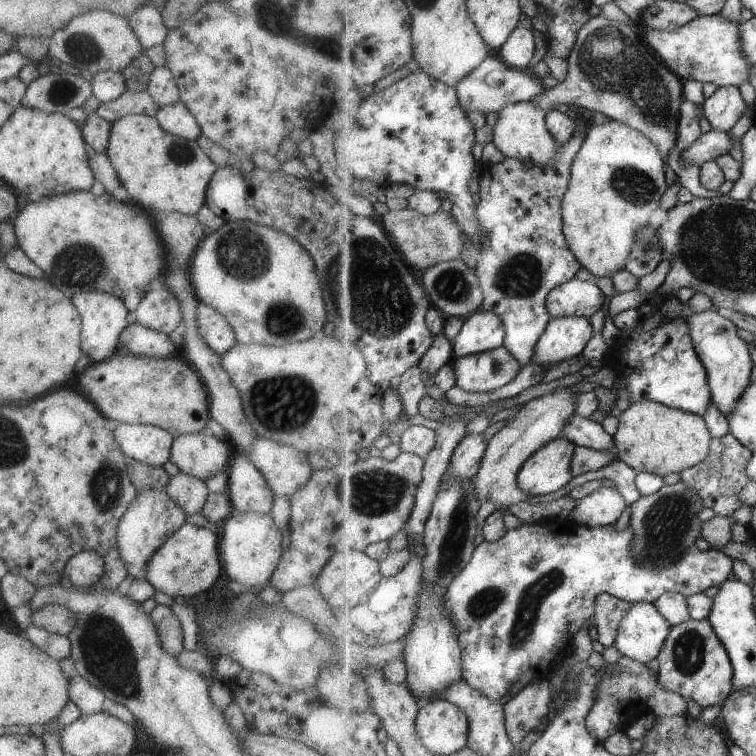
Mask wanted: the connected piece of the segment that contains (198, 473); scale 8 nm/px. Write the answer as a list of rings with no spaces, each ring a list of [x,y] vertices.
[[[204,431],[176,436],[170,446],[170,461],[180,472],[203,482],[226,470],[232,455],[226,439],[218,440]]]

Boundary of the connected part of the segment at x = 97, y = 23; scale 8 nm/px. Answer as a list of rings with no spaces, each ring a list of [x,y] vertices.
[[[89,10],[75,16],[67,22],[67,26],[53,32],[50,38],[48,54],[63,64],[77,68],[79,72],[87,70],[92,75],[99,71],[120,72],[134,56],[143,52],[137,37],[129,28],[128,19],[105,10]]]

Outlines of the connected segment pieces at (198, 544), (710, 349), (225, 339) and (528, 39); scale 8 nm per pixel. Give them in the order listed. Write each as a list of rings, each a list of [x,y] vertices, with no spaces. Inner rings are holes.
[[[185,522],[149,557],[145,565],[146,580],[149,581],[154,590],[169,594],[173,599],[176,596],[179,596],[179,598],[198,596],[201,592],[205,592],[207,588],[211,588],[211,584],[221,574],[221,561],[219,561],[219,550],[217,548],[217,536],[214,529],[211,530]]]
[[[710,308],[700,313],[692,313],[687,320],[690,326],[690,335],[696,344],[696,351],[699,353],[705,368],[708,369],[712,397],[714,398],[713,404],[729,422],[729,417],[736,409],[738,400],[741,400],[743,393],[751,384],[751,370],[753,370],[755,364],[752,359],[750,344],[739,336],[739,330],[737,330],[738,326],[729,317],[724,318],[721,316],[718,310],[714,311]]]
[[[199,302],[196,306],[197,332],[207,347],[221,356],[235,343],[233,329],[229,323],[209,305]]]
[[[516,28],[500,48],[500,55],[509,66],[528,70],[527,64],[535,56],[535,44],[537,38],[533,34],[533,28]]]

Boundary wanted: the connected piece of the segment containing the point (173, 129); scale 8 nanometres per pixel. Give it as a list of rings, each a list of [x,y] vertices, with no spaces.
[[[181,101],[158,108],[154,117],[165,132],[183,140],[195,141],[201,135],[197,121]]]

